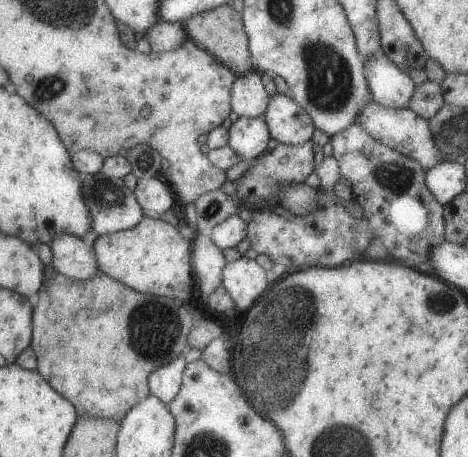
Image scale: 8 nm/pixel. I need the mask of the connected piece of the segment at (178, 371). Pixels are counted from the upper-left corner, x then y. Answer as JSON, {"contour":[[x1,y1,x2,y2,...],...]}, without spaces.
{"contour":[[181,354,168,365,154,370,148,378,151,395,155,395,169,406,180,391,185,369,185,356]]}

